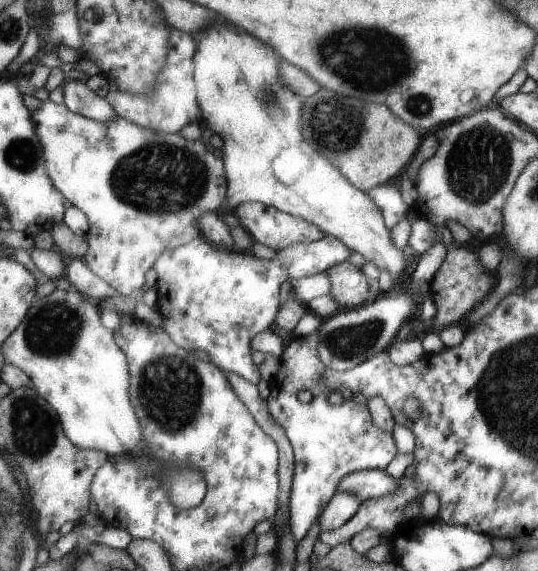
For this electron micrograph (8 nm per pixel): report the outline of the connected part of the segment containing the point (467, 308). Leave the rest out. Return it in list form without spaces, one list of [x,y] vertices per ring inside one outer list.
[[[455,244],[447,248],[445,257],[446,259],[429,284],[430,298],[438,309],[434,316],[434,326],[439,330],[442,330],[445,324],[457,325],[457,322],[461,322],[465,316],[469,316],[470,312],[486,299],[491,288],[495,286],[493,276],[489,272],[485,272],[485,268],[481,266],[475,252],[469,252],[461,244]]]

